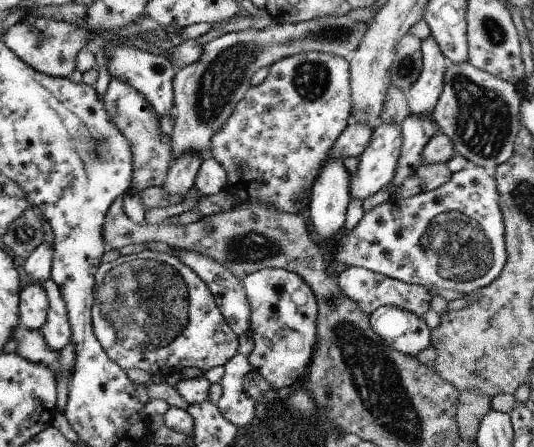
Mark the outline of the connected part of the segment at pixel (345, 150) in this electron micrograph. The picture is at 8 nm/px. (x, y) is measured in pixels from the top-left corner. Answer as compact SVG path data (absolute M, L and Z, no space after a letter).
M351 120L339 139L335 141L335 145L331 147L329 157L337 157L337 159L359 157L369 147L374 129L375 127L371 125L361 125Z

